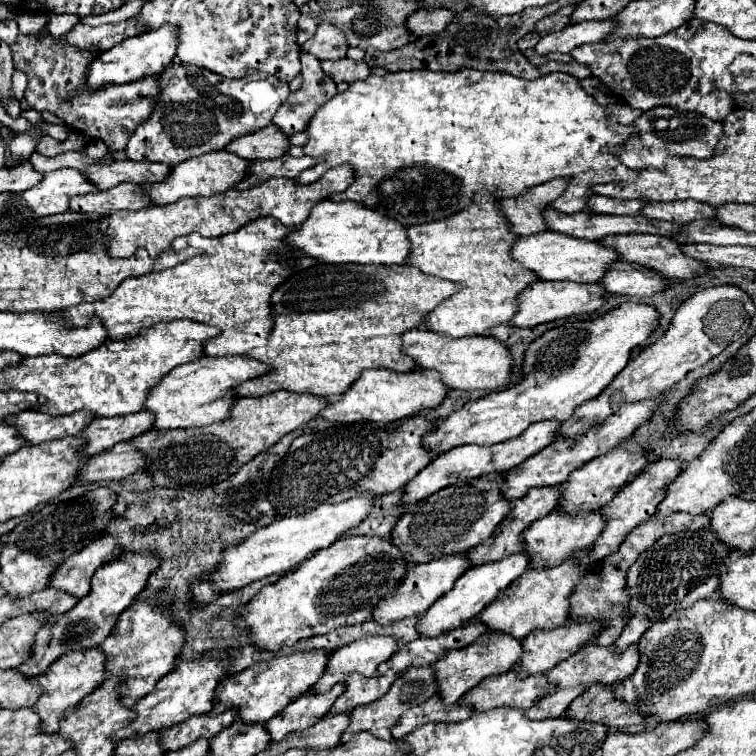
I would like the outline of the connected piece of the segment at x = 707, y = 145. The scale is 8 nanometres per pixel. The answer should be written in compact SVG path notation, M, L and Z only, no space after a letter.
M660 106L644 112L634 126L640 130L638 136L634 136L634 150L626 144L624 150L634 152L636 158L620 158L622 164L634 170L642 168L662 168L664 160L670 156L692 156L692 158L708 158L714 154L714 148L718 148L722 140L722 120L708 120L700 112L678 112L678 108Z

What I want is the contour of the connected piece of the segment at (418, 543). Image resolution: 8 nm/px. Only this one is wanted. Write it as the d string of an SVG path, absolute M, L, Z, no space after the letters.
M490 474L456 488L448 486L430 498L408 506L392 530L392 544L404 552L408 564L422 564L442 556L470 552L476 544L488 540L510 512L510 500L502 496L502 484L502 474Z

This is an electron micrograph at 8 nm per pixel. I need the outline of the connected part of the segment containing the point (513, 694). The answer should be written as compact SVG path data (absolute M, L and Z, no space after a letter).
M510 670L506 674L482 680L476 688L472 688L468 694L462 696L460 704L472 704L476 712L502 708L502 706L528 710L532 708L532 704L536 704L536 700L552 692L554 688L546 682L544 674L526 676L522 680L520 676L516 676L514 670Z

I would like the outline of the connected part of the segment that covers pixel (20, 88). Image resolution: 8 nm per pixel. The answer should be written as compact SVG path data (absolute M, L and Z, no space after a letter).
M16 70L12 76L12 90L14 97L22 101L27 87L27 76L24 72Z

